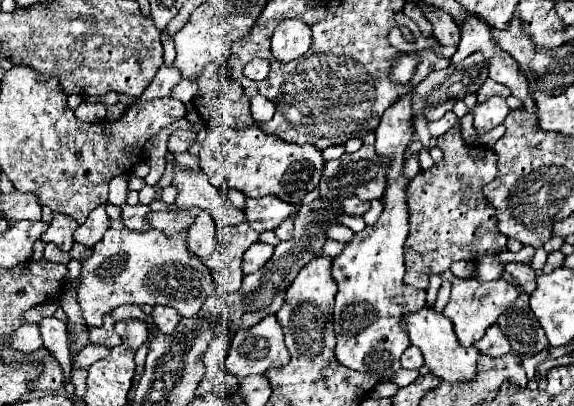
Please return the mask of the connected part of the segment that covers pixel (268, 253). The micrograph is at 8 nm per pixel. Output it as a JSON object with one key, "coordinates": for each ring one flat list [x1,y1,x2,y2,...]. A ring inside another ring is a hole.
{"coordinates":[[254,243,252,247,248,247,248,251,244,253,244,263,242,263,242,271,244,275,258,271,270,257,272,257,274,247,266,245,266,243]]}

